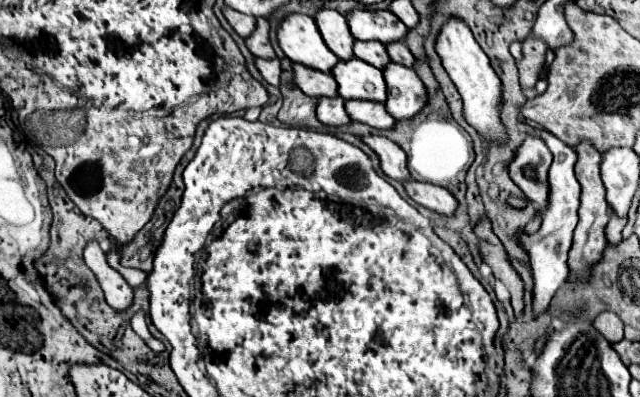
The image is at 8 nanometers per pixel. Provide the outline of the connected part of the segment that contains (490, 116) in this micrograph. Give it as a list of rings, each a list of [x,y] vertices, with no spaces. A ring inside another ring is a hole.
[[[451,19],[439,33],[437,45],[435,45],[443,67],[447,69],[451,81],[455,83],[461,99],[463,99],[463,117],[465,121],[483,137],[485,149],[489,145],[503,145],[509,141],[505,125],[501,121],[501,105],[503,105],[503,83],[497,77],[495,69],[489,63],[489,57],[483,53],[483,49],[473,39],[473,33],[469,27],[459,21]]]

